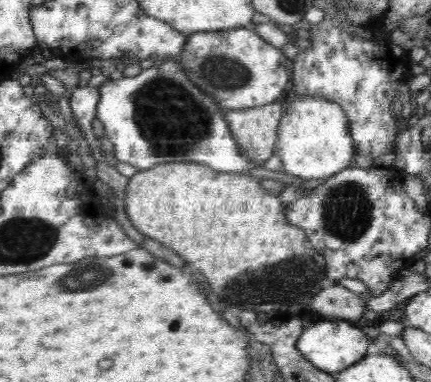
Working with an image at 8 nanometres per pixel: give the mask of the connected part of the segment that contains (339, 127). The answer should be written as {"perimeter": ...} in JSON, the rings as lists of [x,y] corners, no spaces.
{"perimeter":[[[305,96],[290,103],[279,123],[276,155],[281,159],[281,169],[287,175],[310,179],[325,179],[353,165],[356,147],[351,135],[347,113],[339,103],[327,97]]]}

